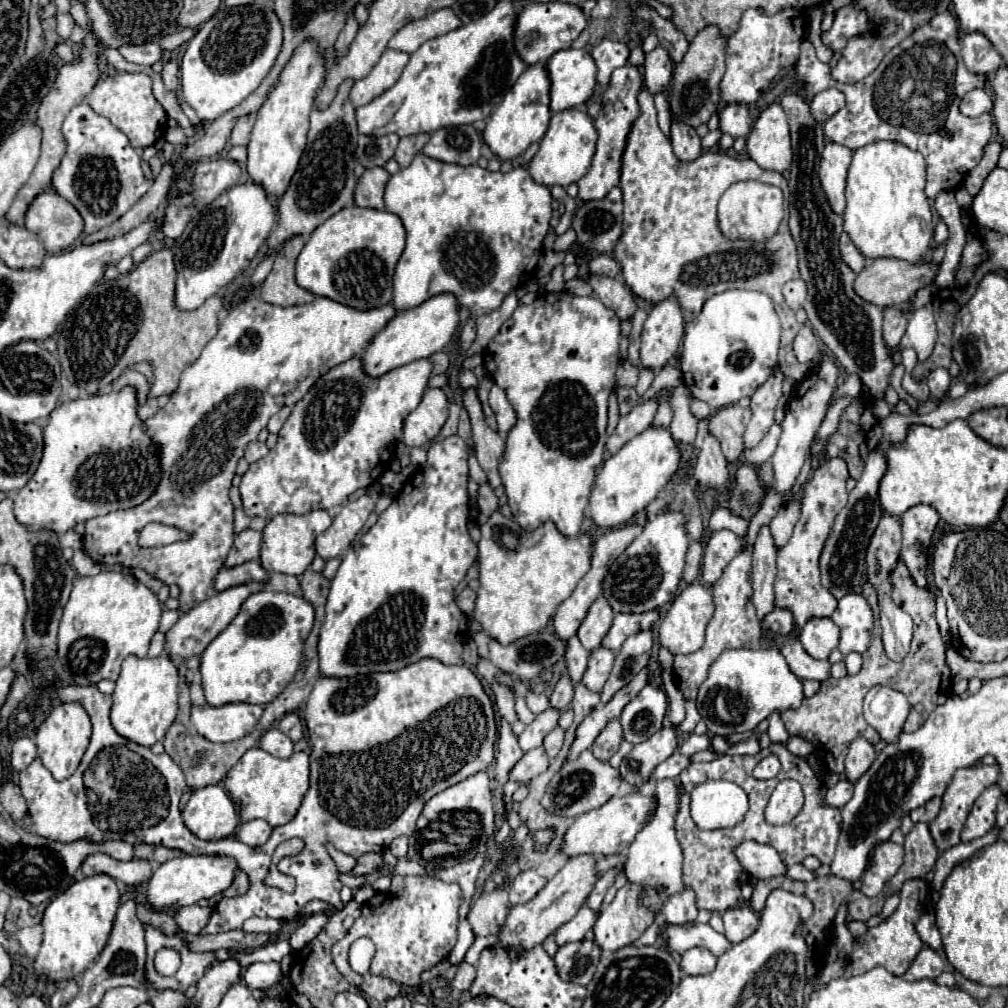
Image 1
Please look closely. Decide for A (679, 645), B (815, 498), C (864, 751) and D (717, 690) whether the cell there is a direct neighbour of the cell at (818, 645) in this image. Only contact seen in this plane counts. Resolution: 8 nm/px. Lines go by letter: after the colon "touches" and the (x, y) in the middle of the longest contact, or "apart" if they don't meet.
A: apart
B: touches (809, 619)
C: apart
D: apart

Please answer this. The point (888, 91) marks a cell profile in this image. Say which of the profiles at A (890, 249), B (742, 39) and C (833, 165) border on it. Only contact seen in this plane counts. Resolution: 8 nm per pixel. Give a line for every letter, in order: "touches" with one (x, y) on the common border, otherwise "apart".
A: touches (911, 149)
B: touches (799, 52)
C: touches (840, 144)

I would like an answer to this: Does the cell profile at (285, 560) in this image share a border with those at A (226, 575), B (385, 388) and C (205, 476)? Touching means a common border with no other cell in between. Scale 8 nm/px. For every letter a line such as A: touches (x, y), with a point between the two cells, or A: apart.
A: touches (263, 567)
B: touches (299, 515)
C: apart

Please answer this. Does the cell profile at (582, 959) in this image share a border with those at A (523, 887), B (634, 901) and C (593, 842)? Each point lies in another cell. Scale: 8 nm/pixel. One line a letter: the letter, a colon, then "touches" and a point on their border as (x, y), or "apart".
A: apart
B: touches (598, 945)
C: apart

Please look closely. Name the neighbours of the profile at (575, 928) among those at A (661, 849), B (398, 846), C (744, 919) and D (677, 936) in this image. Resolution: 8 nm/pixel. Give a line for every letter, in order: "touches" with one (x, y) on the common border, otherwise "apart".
A: apart
B: apart
C: apart
D: apart

